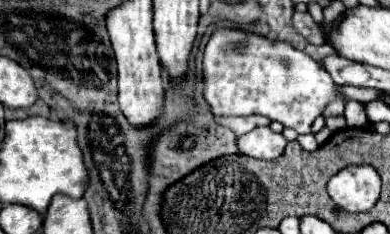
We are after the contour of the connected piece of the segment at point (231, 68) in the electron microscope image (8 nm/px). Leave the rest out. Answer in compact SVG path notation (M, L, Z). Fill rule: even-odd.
M237 29L213 33L205 47L203 69L205 99L215 115L263 115L297 133L311 133L311 123L335 97L341 97L327 71L303 51Z

